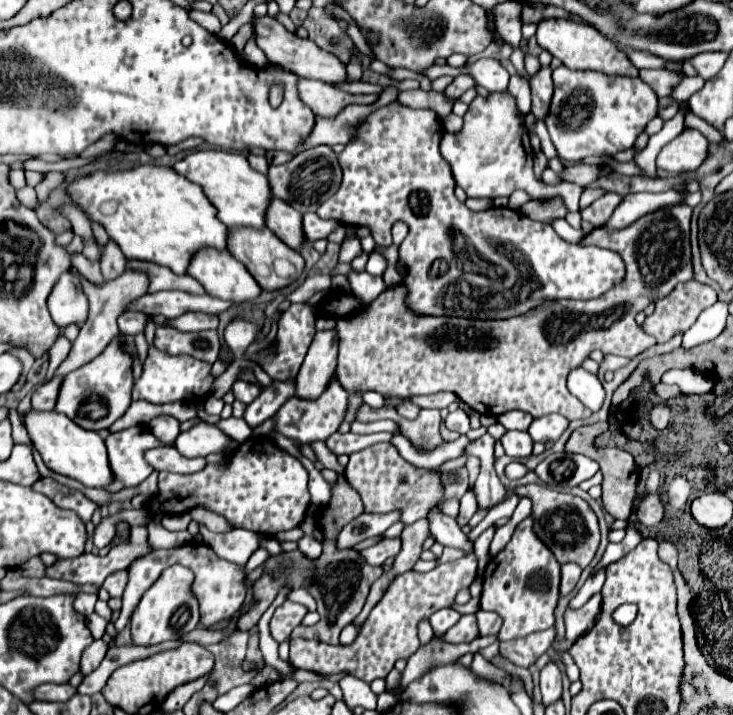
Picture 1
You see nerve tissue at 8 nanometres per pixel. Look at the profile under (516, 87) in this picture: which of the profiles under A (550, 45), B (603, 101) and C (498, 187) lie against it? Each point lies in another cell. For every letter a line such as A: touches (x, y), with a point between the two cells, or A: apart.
A: apart
B: apart
C: touches (515, 101)

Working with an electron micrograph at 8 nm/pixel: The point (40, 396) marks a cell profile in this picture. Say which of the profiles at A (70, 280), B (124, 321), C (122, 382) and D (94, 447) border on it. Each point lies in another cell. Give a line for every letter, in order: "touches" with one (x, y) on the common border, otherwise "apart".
A: apart
B: apart
C: touches (58, 392)
D: touches (41, 409)

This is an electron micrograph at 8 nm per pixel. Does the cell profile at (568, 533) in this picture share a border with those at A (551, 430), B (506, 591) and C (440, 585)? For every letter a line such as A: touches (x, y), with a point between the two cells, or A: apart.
A: apart
B: touches (543, 540)
C: apart

